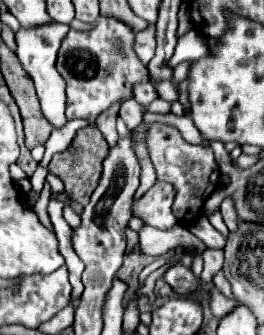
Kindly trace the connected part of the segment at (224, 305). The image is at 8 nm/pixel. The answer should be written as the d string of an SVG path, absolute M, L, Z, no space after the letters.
M211 288L211 312L217 318L223 318L229 310L235 308L235 304L237 304L237 300L229 300L217 288Z

